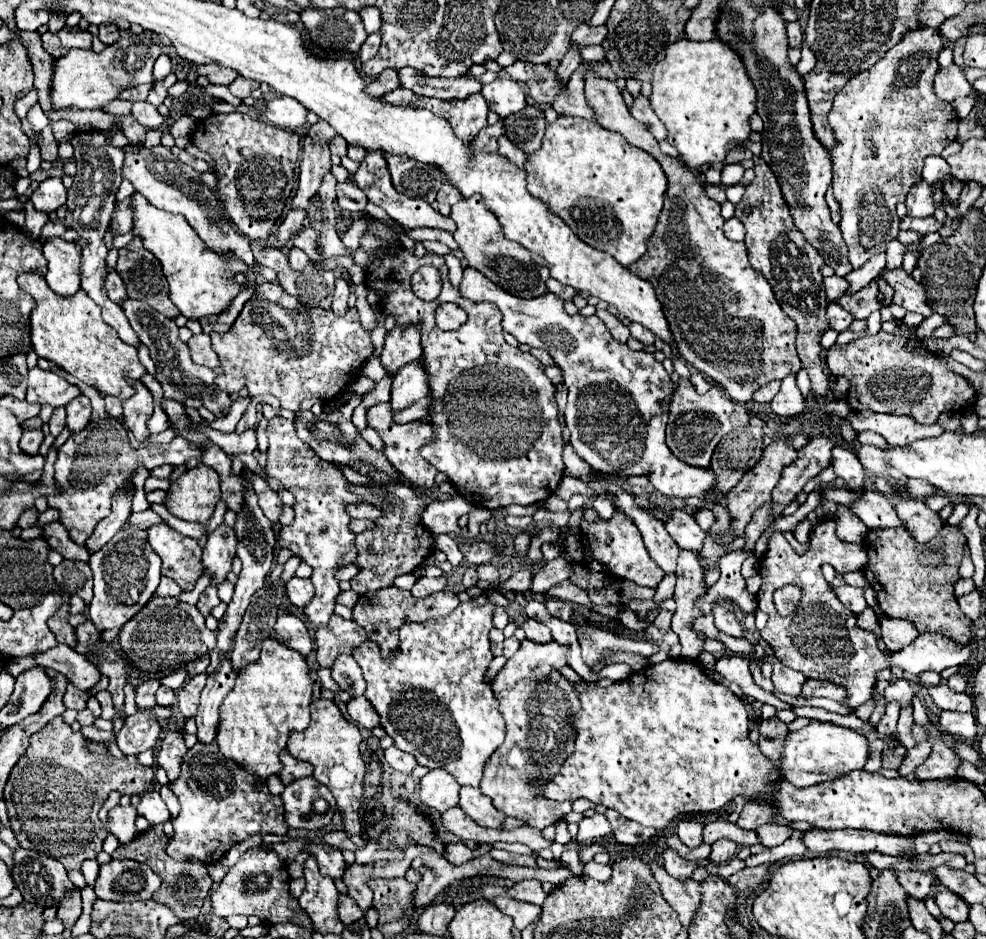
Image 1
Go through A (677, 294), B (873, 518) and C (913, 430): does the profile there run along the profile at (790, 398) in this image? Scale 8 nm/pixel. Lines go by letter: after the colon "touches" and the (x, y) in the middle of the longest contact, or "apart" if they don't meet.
A: touches (788, 375)
B: apart
C: apart

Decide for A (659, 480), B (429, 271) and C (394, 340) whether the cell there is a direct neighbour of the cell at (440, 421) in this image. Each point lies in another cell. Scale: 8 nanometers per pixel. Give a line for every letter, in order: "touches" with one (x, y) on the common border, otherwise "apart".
A: touches (484, 301)
B: touches (440, 278)
C: touches (419, 333)

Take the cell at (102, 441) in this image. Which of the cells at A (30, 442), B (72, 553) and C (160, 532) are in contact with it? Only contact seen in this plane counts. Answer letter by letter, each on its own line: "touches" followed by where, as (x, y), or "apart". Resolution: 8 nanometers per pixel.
A: apart
B: touches (69, 534)
C: apart

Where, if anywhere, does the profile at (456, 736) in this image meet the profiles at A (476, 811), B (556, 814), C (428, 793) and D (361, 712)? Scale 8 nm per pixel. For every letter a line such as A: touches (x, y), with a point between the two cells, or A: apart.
A: touches (469, 786)
B: touches (505, 729)
C: touches (448, 774)
D: touches (373, 708)

